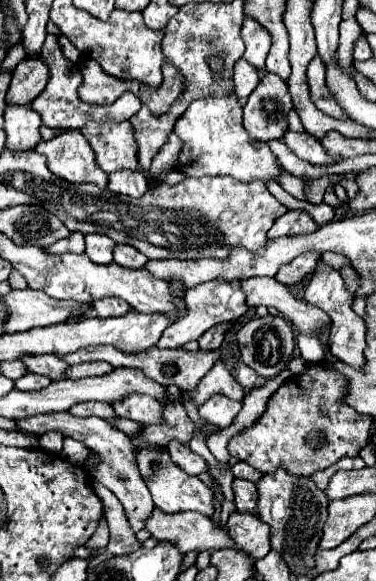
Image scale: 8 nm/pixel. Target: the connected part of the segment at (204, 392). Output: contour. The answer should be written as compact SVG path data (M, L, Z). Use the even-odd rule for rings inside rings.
M216 361L216 365L206 373L204 379L200 379L198 387L192 391L192 399L202 405L206 399L210 399L212 395L222 393L230 399L238 399L242 401L244 391L242 385L232 377L232 373L224 367L222 361Z

